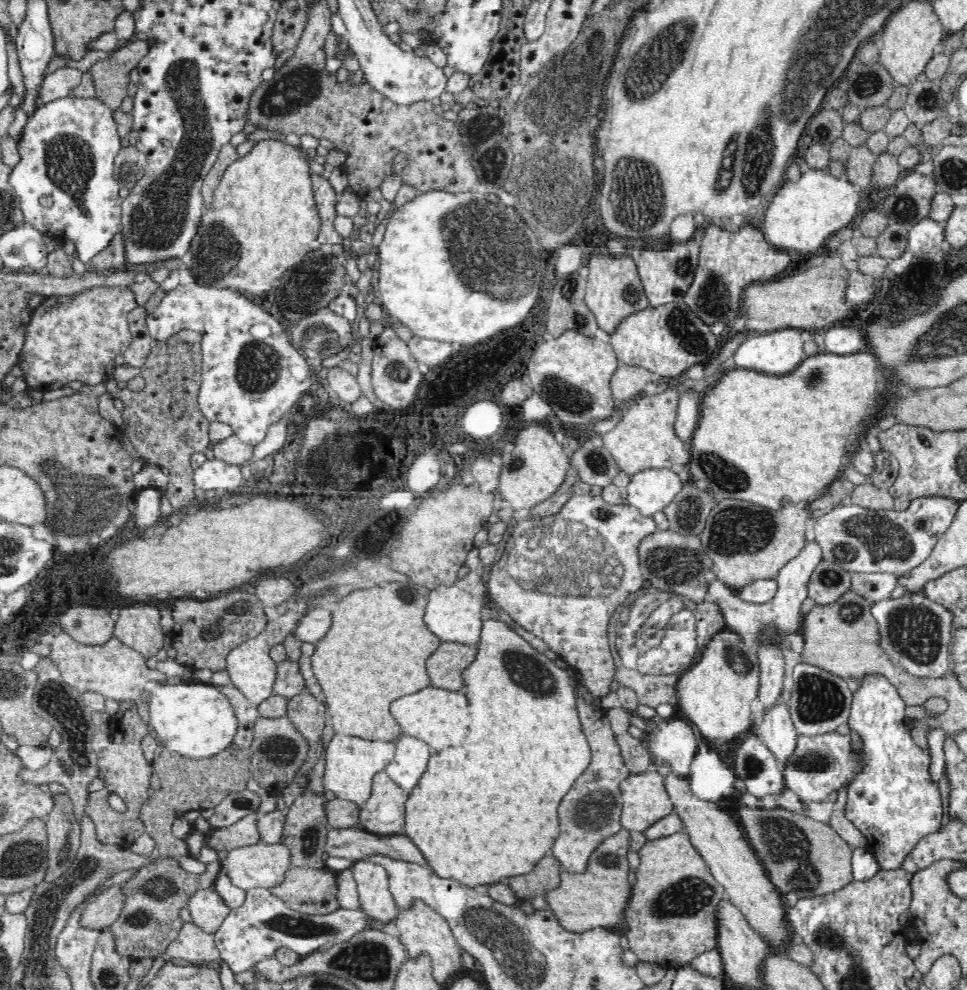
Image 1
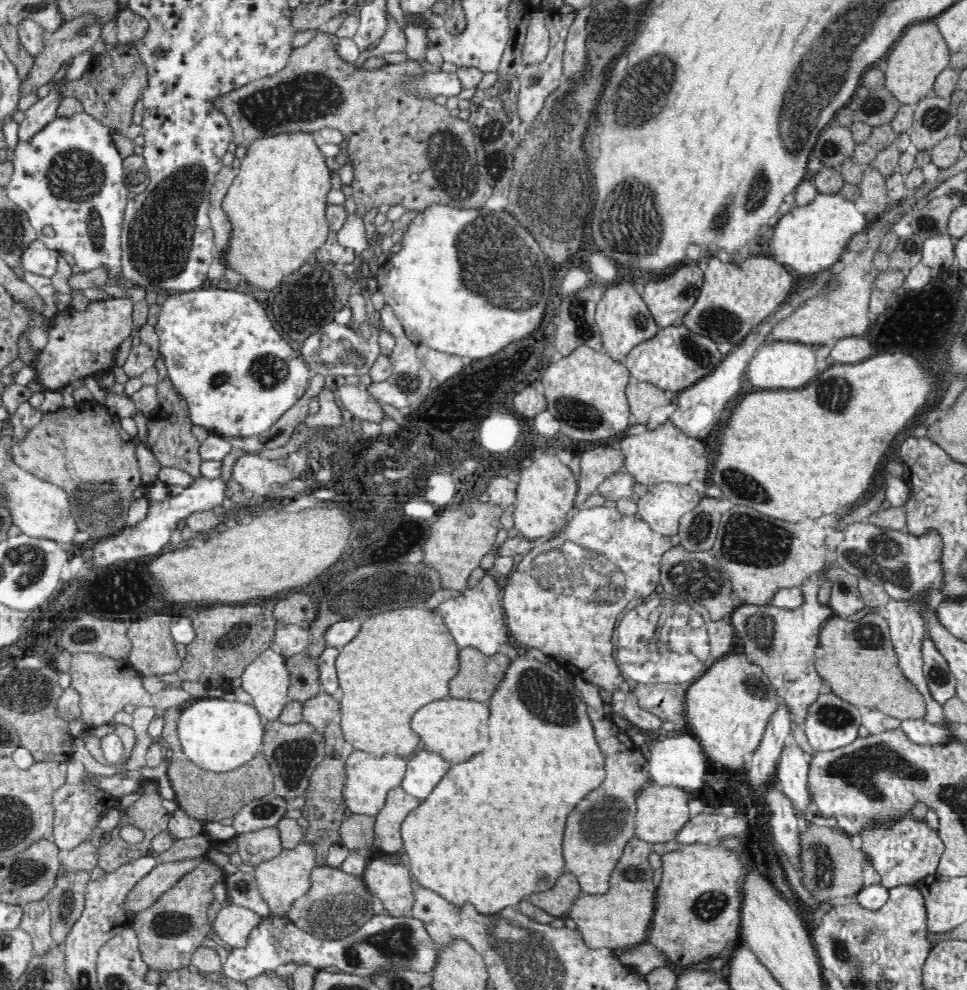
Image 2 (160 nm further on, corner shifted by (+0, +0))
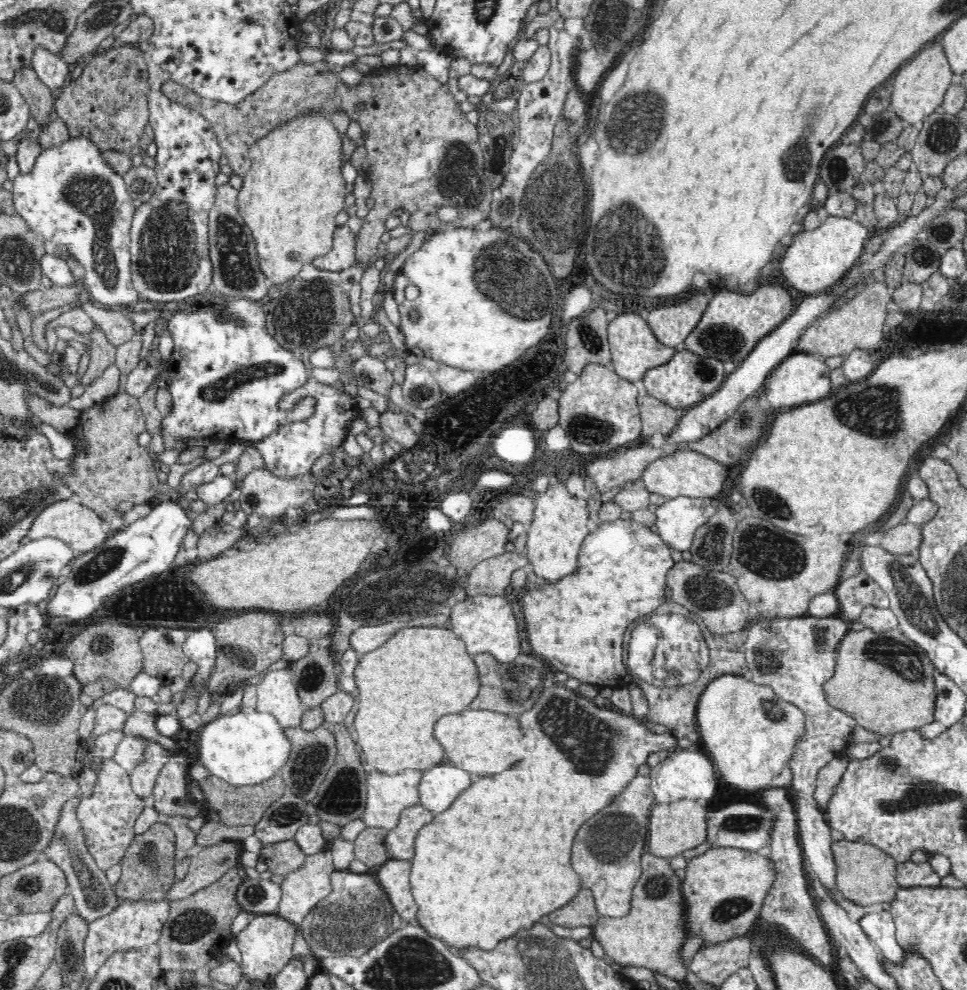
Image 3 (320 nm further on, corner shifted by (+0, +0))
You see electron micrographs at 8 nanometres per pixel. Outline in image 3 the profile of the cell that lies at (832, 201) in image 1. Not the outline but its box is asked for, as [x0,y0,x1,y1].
[780,218,869,296]

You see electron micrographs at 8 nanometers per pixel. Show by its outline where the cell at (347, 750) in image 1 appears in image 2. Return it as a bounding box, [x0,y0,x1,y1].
[344,750,404,817]

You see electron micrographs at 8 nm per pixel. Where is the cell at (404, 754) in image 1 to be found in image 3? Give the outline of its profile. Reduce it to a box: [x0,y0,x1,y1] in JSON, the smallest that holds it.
[418,764,470,812]

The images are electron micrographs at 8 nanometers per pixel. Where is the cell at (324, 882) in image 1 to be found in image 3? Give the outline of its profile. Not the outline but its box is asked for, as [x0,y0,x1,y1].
[297,870,393,957]

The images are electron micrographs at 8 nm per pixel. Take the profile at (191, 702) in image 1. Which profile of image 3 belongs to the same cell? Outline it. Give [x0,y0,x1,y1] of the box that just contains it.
[197,709,292,787]

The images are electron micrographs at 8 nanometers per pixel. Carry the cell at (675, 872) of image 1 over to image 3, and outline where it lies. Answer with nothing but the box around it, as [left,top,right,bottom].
[679,847,776,943]

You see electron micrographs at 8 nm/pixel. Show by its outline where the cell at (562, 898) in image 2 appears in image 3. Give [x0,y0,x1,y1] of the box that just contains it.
[546,887,598,928]

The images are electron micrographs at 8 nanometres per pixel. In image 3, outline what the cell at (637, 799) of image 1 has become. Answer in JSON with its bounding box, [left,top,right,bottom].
[647,798,708,859]

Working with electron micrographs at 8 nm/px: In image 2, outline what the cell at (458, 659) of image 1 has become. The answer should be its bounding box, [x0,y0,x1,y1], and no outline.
[448,648,510,703]

